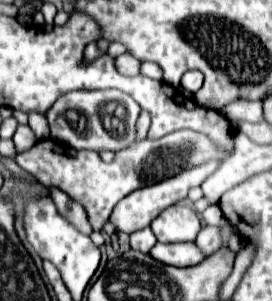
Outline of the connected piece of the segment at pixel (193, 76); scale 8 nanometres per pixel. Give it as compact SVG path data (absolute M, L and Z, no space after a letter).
M190 70L190 72L186 72L182 76L182 88L184 90L188 90L188 92L194 94L200 86L202 86L202 74L200 74L200 70Z

